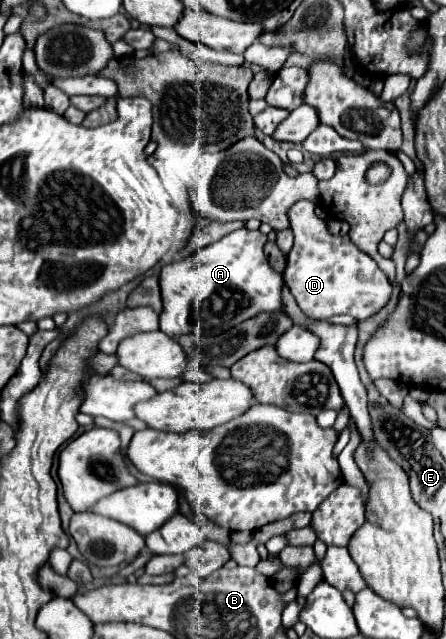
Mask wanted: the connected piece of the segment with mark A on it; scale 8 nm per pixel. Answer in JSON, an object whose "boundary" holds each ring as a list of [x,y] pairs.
{"boundary":[[[238,229],[198,253],[162,267],[162,315],[160,331],[166,335],[220,335],[234,325],[258,315],[260,311],[282,309],[282,275],[264,257],[266,235],[260,231]]]}

